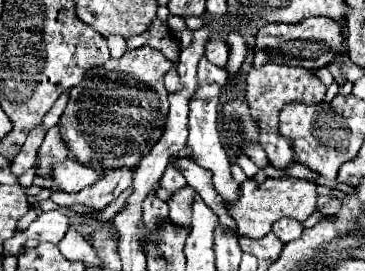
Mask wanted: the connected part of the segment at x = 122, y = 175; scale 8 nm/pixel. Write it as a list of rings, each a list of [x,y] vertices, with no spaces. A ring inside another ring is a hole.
[[[113,168],[107,170],[105,178],[97,180],[95,184],[83,188],[77,194],[65,194],[65,192],[53,192],[51,200],[59,206],[71,206],[71,204],[85,204],[95,210],[103,210],[107,204],[111,204],[125,188],[131,186],[135,168]]]

